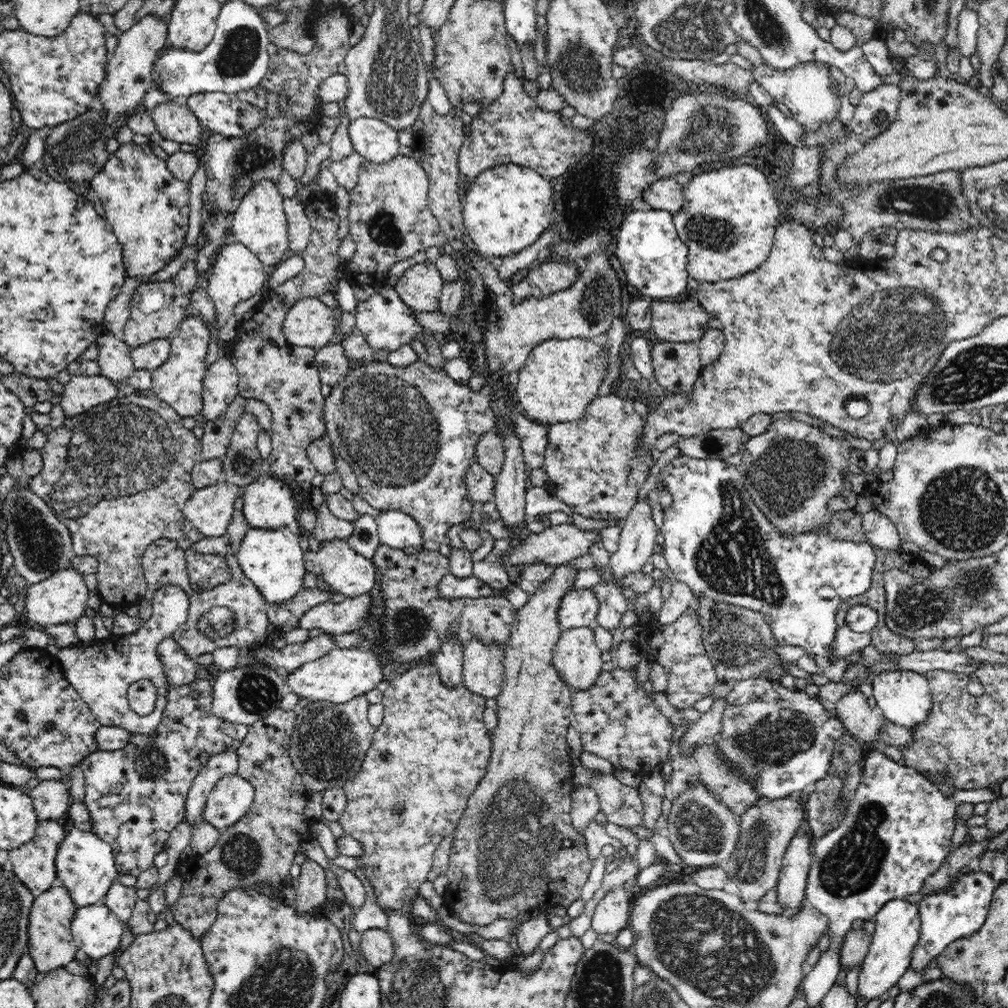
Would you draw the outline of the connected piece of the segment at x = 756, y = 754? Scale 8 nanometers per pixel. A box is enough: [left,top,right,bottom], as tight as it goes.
[714,677,848,799]

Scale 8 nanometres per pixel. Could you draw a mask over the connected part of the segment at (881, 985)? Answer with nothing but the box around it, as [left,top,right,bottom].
[857,898,922,1000]

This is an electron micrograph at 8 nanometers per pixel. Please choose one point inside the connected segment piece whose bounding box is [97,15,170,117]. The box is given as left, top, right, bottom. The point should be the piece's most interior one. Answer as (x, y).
(129, 69)

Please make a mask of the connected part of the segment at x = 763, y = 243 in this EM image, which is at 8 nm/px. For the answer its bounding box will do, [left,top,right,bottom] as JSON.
[673,164,786,283]

